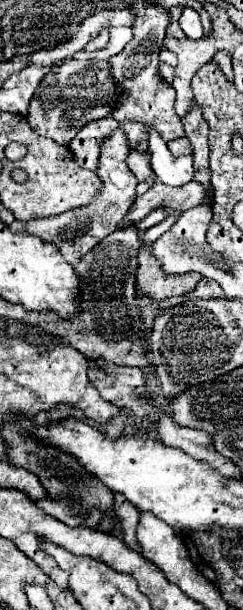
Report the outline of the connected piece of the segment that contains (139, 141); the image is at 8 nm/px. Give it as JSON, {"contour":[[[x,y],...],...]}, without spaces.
{"contour":[[[125,123],[125,125],[121,125],[121,129],[127,133],[131,149],[137,149],[139,152],[147,152],[149,150],[148,133],[145,133],[141,123]]]}

